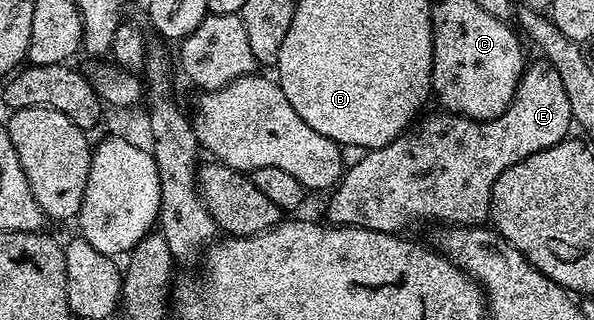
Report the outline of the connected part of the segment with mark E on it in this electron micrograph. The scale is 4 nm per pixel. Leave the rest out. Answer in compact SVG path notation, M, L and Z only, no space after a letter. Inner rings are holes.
M539 62L534 64L533 67L531 64L525 70L516 90L516 95L512 98L512 104L498 117L494 117L493 119L466 119L463 115L439 113L440 115L432 115L429 119L421 118L419 122L409 127L403 135L399 135L397 139L390 141L385 147L374 147L365 150L361 154L364 156L353 167L351 164L345 170L340 182L336 184L334 190L327 196L327 198L329 197L327 222L338 227L364 227L367 231L387 231L389 233L399 232L399 227L407 219L441 219L444 225L455 225L458 227L478 227L487 224L492 209L492 186L494 185L494 181L498 181L498 177L502 177L502 173L506 173L506 169L510 169L510 165L518 165L518 161L522 161L542 149L550 149L554 145L561 143L563 139L569 138L571 131L568 130L573 130L574 127L570 101L564 92L562 77L553 67L549 67L547 62Z

